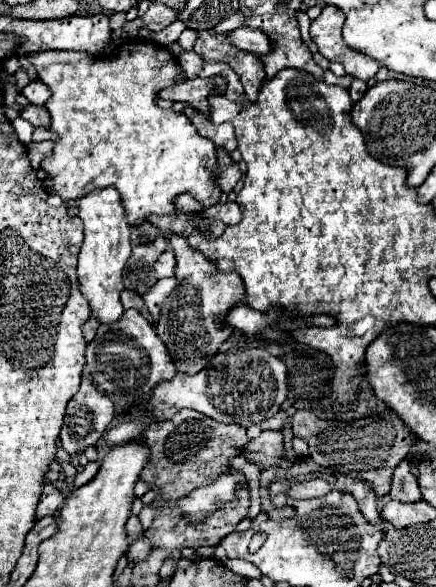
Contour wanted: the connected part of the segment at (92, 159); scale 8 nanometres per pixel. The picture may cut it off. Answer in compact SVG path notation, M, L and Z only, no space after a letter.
M136 38L136 48L124 48L120 50L116 56L88 56L84 52L64 52L64 50L48 50L48 52L36 52L36 54L28 54L28 60L30 64L36 68L36 74L38 78L50 88L52 96L50 100L44 104L46 110L50 112L52 116L52 126L50 130L56 132L60 138L54 142L54 150L52 150L52 156L44 158L42 160L42 170L52 178L52 192L58 194L62 200L76 200L84 194L88 194L90 190L94 188L106 188L106 186L114 186L116 190L120 190L120 196L122 196L122 202L124 202L124 208L126 208L126 216L128 216L128 222L130 224L136 224L136 222L144 222L148 218L148 214L172 214L174 212L174 200L178 194L182 192L190 192L196 200L200 200L200 204L204 208L212 206L218 202L218 196L220 196L220 188L216 186L216 182L212 180L212 172L218 170L218 164L216 164L216 146L208 140L208 138L202 138L196 128L192 126L192 122L188 120L186 114L182 112L174 112L174 110L164 110L156 104L156 92L166 88L166 86L172 86L178 82L178 76L182 74L182 68L176 60L176 56L164 48L164 46L156 46L154 42L148 42L148 40L142 40L142 38Z

